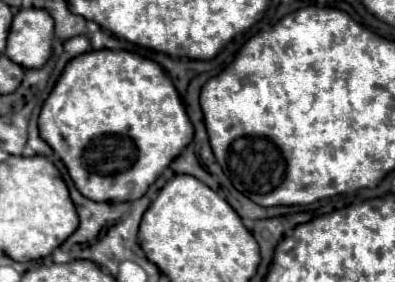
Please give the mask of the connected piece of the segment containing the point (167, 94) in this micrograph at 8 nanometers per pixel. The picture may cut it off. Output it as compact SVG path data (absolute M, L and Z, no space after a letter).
M88 51L64 67L38 119L40 137L64 161L78 191L92 201L136 201L190 143L194 127L166 71L130 51Z

